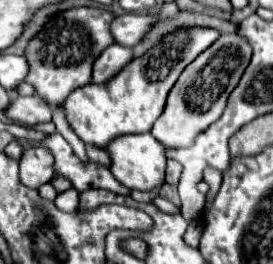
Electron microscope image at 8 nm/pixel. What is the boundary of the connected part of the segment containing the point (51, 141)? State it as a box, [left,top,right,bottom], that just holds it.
[22,133,130,195]

